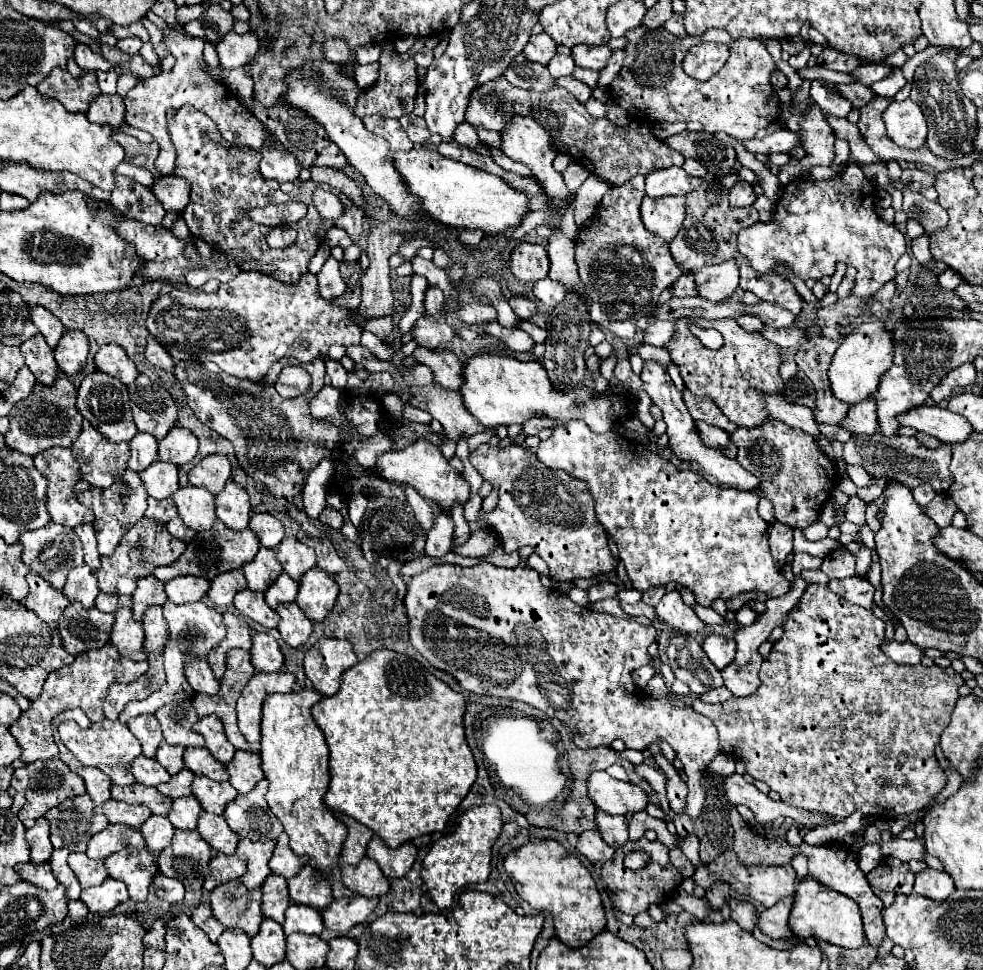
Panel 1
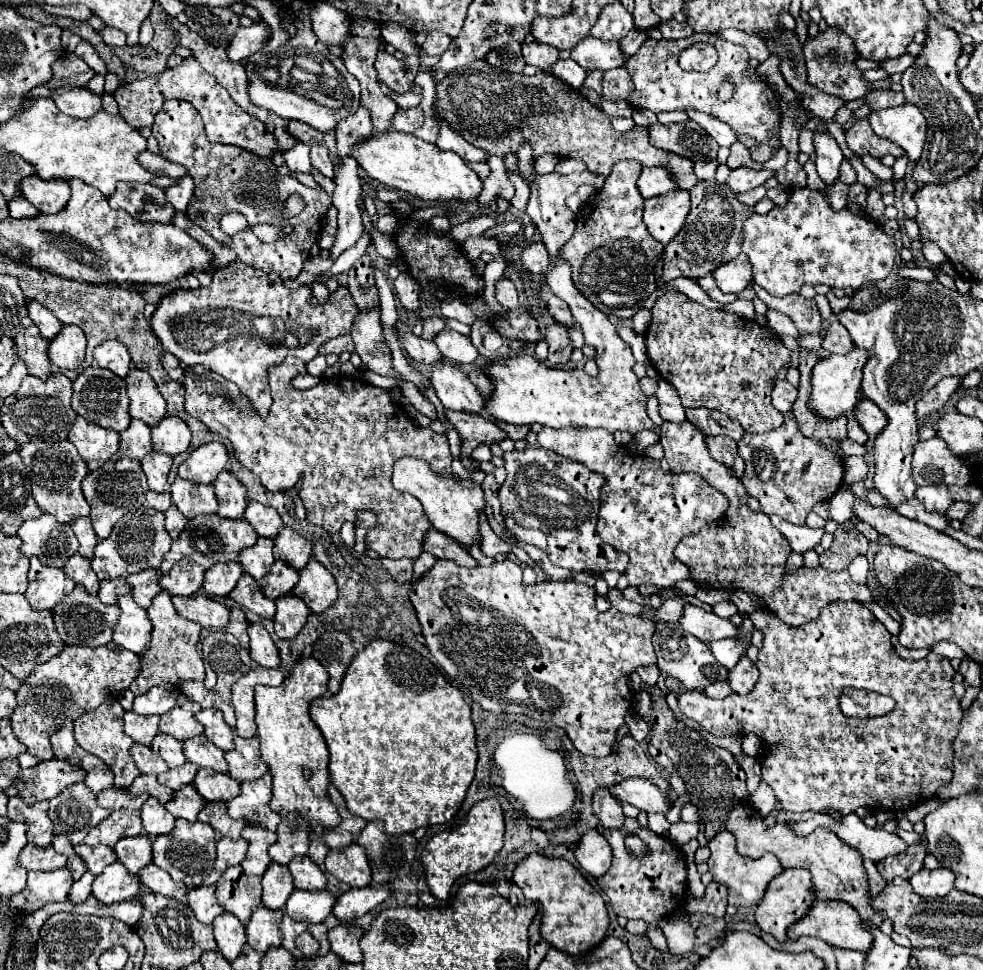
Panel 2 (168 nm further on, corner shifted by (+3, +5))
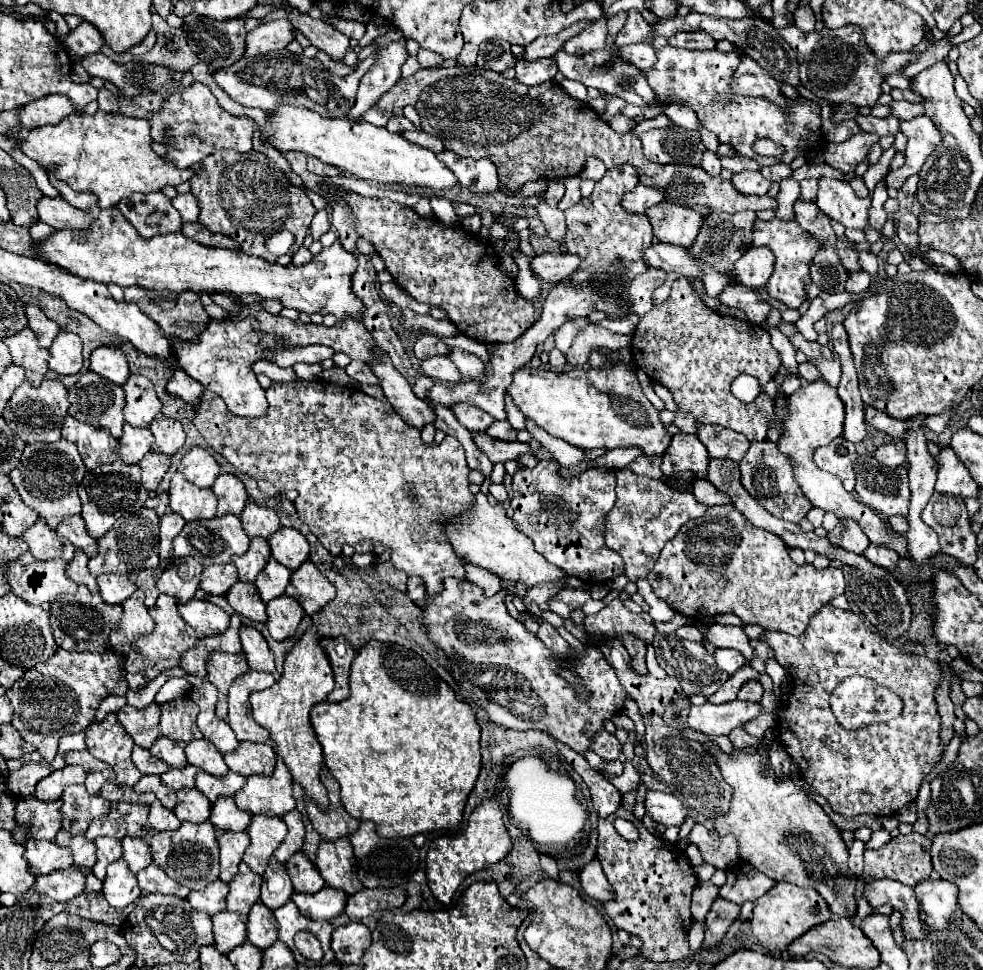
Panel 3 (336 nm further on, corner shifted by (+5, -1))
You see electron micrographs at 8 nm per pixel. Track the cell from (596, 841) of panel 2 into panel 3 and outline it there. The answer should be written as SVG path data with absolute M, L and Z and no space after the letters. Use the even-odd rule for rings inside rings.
M592 860L586 870L580 872L580 882L582 882L582 890L598 900L598 902L610 902L614 900L614 890L610 888L604 872L602 872L602 866L598 864L598 860Z

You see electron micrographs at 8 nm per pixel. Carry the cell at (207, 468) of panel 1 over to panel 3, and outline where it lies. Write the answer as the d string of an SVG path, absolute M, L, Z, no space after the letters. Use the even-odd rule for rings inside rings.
M190 448L178 470L196 486L202 486L202 488L210 488L216 480L216 476L220 474L220 466L218 462L214 460L214 456L204 450L204 448Z

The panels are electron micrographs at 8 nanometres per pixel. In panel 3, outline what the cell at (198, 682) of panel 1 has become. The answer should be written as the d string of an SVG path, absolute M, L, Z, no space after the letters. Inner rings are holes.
M160 594L156 604L150 608L150 616L156 622L154 630L146 636L140 636L134 644L134 648L126 656L126 680L128 680L128 686L132 690L142 688L154 676L158 676L162 670L178 666L180 656L198 642L196 632L182 620L182 616L178 616L178 600L174 596Z

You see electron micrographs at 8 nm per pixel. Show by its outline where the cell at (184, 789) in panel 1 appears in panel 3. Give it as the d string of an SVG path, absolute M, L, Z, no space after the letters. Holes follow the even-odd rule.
M184 766L184 768L170 768L168 772L164 772L160 778L162 782L172 788L172 790L182 790L182 788L194 788L194 776L198 774L198 768L194 766Z

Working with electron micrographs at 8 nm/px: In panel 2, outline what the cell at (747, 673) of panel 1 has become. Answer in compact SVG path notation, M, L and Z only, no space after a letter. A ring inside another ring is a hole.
M742 656L740 662L732 670L728 670L728 684L736 694L748 694L756 682L758 668L748 656Z

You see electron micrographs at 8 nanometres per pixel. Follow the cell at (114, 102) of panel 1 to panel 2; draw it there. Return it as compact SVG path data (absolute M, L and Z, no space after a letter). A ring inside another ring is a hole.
M68 86L64 90L56 90L56 94L52 94L52 98L54 98L56 106L72 118L88 120L102 110L102 96L94 94L88 88Z

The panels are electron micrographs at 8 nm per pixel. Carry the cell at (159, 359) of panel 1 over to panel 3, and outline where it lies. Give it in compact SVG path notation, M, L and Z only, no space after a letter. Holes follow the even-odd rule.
M178 368L178 372L174 372L174 376L166 388L170 394L180 396L184 402L188 402L192 406L198 406L202 402L204 386L198 384L194 378L190 378L186 372L182 372L182 368Z

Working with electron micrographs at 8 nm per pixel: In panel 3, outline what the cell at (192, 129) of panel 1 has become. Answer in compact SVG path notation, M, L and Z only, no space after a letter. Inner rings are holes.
M214 152L210 158L204 158L194 166L194 178L190 180L190 186L200 206L200 224L204 224L210 232L230 236L240 244L242 252L262 256L268 262L278 262L280 266L290 264L292 254L302 246L302 240L308 234L310 222L316 214L316 208L312 206L306 192L288 186L288 176L260 152ZM274 230L288 230L294 234L294 246L286 256L272 256L266 250L264 242L274 234Z

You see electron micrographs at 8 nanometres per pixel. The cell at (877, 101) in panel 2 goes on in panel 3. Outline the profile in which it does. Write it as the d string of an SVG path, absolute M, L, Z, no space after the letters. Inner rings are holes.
M892 102L892 114L902 118L902 120L912 120L916 116L924 114L924 106L922 104L912 104L912 102Z

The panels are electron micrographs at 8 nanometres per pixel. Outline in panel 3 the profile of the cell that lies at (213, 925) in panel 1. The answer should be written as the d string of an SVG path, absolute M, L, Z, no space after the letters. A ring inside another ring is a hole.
M216 880L208 884L204 890L192 892L188 900L196 910L204 910L206 914L212 916L226 908L226 896L228 896L228 884L222 880Z

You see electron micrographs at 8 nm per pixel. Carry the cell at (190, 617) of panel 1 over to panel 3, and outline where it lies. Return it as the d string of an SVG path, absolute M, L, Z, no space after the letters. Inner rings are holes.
M190 600L186 604L178 604L178 612L200 638L222 634L230 626L230 616L208 600Z

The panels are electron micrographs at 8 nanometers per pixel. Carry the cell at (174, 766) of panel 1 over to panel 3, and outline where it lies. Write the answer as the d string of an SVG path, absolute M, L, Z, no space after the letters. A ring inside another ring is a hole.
M160 736L152 744L150 752L152 752L152 756L166 760L166 764L170 764L172 768L184 768L188 764L186 754L184 754L184 742L176 742L166 736Z

